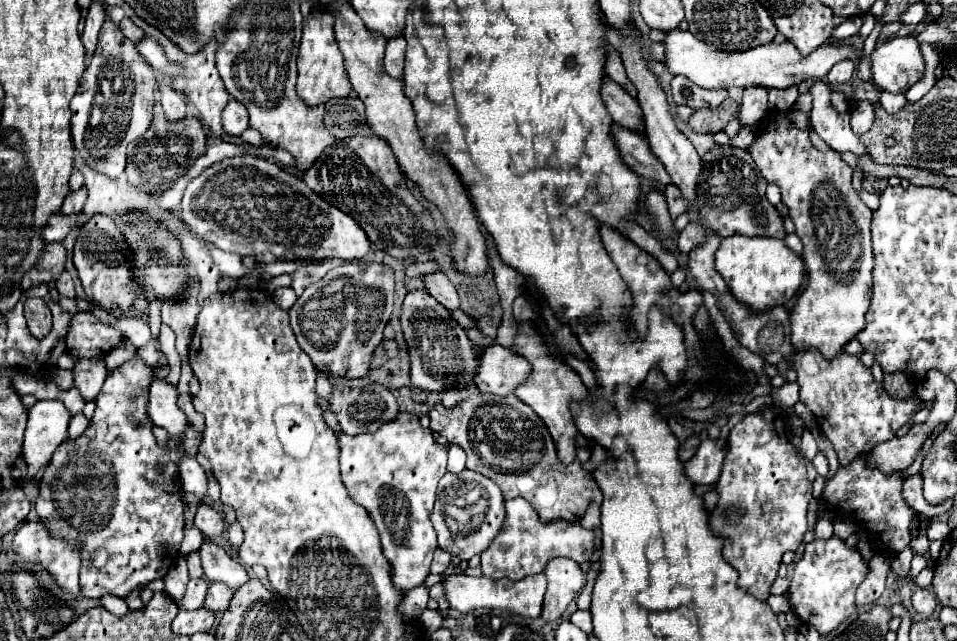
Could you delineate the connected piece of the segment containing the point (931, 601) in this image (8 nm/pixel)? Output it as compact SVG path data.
M915 590L911 596L911 606L919 616L929 618L937 606L937 598L931 590Z

